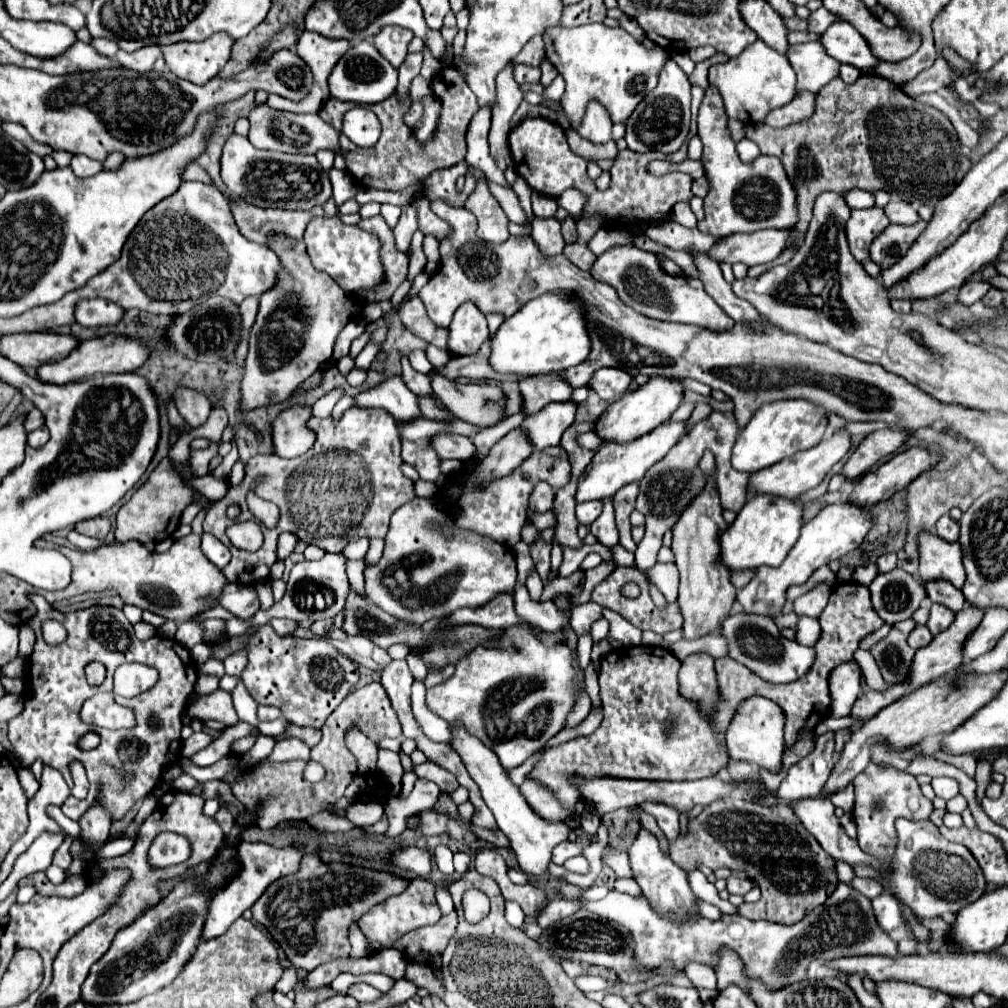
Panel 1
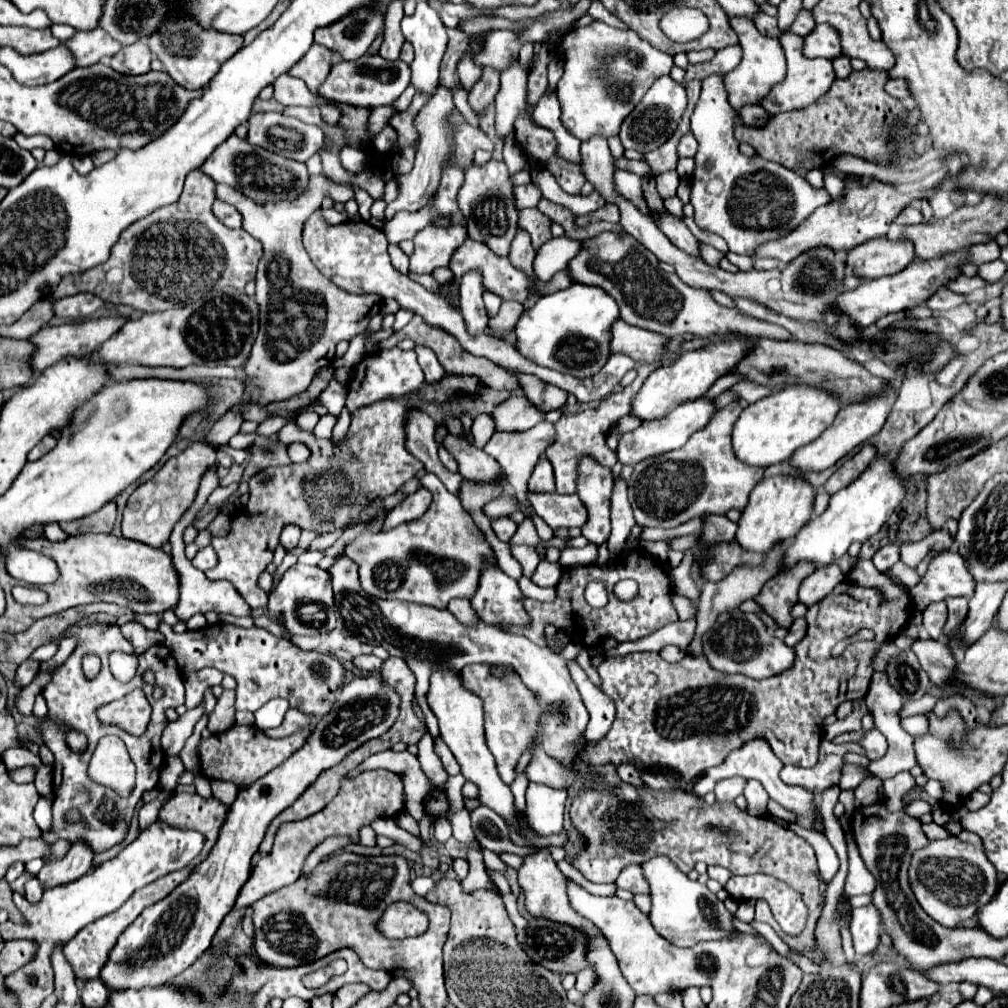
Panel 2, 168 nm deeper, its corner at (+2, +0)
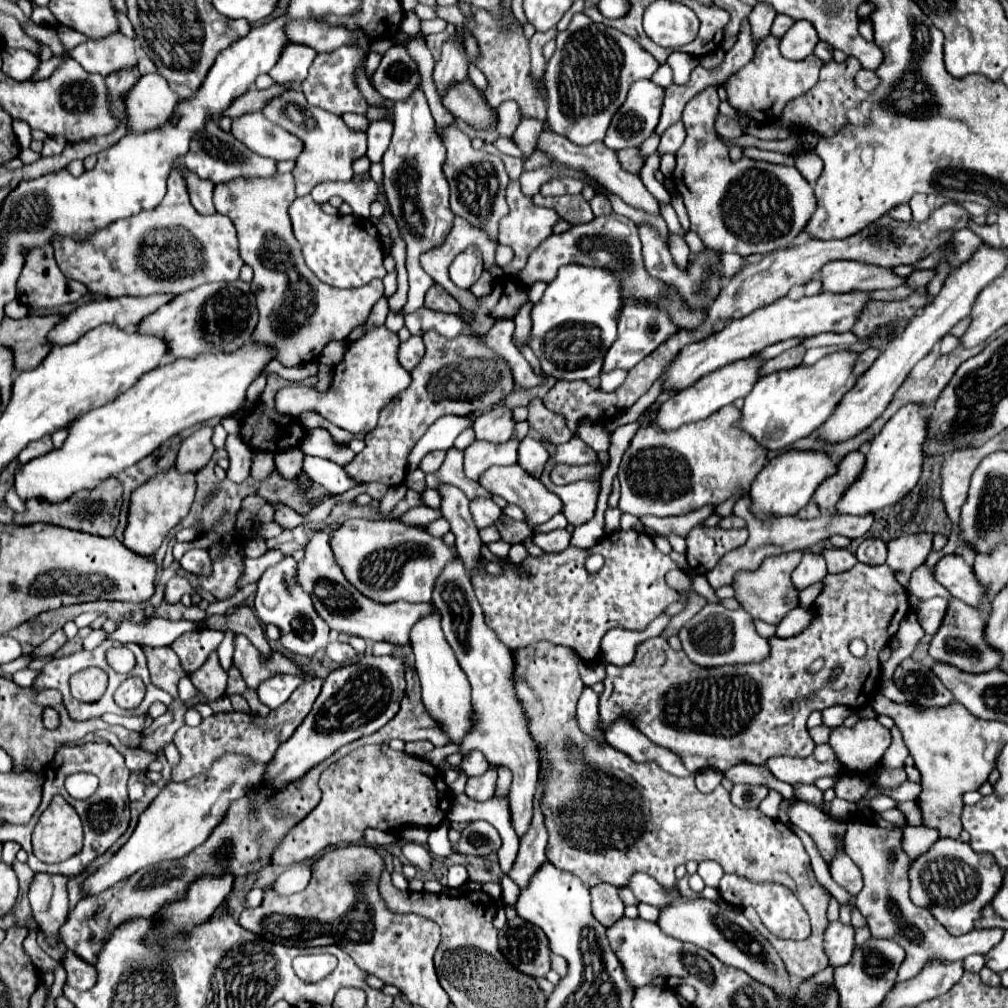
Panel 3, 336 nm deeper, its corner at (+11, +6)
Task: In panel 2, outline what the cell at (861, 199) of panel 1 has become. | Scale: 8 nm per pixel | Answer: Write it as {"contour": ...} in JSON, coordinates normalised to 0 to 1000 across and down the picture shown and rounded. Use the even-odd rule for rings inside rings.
{"contour":[[[818,175],[818,188],[824,192],[824,198],[834,198],[838,194],[838,183],[830,175]]]}

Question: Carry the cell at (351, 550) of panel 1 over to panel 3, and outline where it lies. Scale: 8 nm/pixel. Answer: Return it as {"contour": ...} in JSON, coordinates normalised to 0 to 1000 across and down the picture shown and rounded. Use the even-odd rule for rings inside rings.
{"contour":[[[266,546],[258,554],[242,554],[242,567],[236,575],[236,583],[242,583],[242,581],[254,577],[260,571],[260,567],[268,560],[274,560],[274,556],[278,556],[278,554],[280,554],[280,548],[276,548],[276,546]]]}

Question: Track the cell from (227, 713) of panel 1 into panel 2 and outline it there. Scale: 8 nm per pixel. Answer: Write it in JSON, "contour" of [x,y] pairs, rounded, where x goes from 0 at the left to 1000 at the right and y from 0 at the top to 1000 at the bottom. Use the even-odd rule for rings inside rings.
{"contour":[[[160,615],[156,625],[164,631],[164,641],[170,645],[170,649],[174,649],[174,655],[182,667],[211,661],[235,675],[233,704],[253,706],[271,692],[285,692],[289,702],[295,702],[305,710],[320,712],[328,706],[344,669],[342,661],[332,651],[314,645],[299,645],[289,635],[271,631],[267,625],[255,621],[243,625],[229,619],[211,619],[195,627],[174,629],[170,621]]]}

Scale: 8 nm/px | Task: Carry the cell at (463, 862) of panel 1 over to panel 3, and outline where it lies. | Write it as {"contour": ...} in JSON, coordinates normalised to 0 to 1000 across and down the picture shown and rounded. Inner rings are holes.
{"contour":[[[446,859],[444,863],[444,881],[458,881],[464,875],[464,865],[460,859]]]}

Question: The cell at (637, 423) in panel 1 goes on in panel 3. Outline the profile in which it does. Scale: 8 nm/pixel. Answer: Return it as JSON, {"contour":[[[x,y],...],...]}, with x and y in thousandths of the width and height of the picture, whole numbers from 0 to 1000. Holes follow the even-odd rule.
{"contour":[[[815,290],[804,296],[794,296],[794,298],[784,298],[776,296],[764,304],[748,308],[744,313],[738,313],[736,317],[724,319],[716,329],[708,329],[708,333],[702,333],[700,337],[692,341],[683,341],[675,351],[669,361],[661,367],[661,387],[663,385],[683,385],[696,373],[724,361],[736,355],[742,355],[746,351],[752,351],[760,343],[766,343],[770,339],[788,335],[788,333],[810,333],[813,329],[839,329],[845,325],[845,321],[851,317],[855,306],[861,300],[861,292],[857,290],[845,290],[839,294],[831,294],[825,290]]]}

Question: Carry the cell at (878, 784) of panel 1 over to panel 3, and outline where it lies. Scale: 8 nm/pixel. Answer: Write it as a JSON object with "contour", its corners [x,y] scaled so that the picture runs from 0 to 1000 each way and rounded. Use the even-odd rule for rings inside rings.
{"contour":[[[843,813],[843,825],[839,825],[839,845],[847,857],[855,863],[857,881],[849,889],[849,899],[859,911],[865,929],[883,929],[899,942],[899,952],[895,954],[889,976],[909,968],[915,962],[915,956],[923,948],[935,948],[938,952],[958,950],[962,946],[980,946],[992,933],[994,923],[966,923],[958,929],[942,929],[931,913],[923,907],[921,901],[913,901],[903,893],[903,875],[901,875],[901,849],[893,839],[893,823],[879,823],[871,817],[861,817],[855,813]]]}

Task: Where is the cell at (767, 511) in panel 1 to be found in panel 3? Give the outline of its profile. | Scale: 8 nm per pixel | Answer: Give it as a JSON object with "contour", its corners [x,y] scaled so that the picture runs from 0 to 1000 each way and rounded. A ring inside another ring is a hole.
{"contour":[[[780,446],[766,454],[756,468],[750,472],[750,476],[744,482],[744,494],[746,494],[746,508],[752,514],[764,514],[764,512],[788,512],[794,504],[798,504],[810,484],[823,472],[831,468],[831,458],[825,456],[823,450],[813,446]]]}

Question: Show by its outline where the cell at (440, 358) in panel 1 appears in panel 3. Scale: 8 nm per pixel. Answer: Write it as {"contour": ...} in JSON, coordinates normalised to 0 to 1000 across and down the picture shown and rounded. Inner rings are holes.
{"contour":[[[435,446],[435,448],[425,448],[419,456],[417,456],[417,466],[421,468],[421,470],[427,470],[427,468],[433,468],[437,462],[438,462],[438,458],[440,458],[440,452],[442,452],[442,448],[440,446]]]}

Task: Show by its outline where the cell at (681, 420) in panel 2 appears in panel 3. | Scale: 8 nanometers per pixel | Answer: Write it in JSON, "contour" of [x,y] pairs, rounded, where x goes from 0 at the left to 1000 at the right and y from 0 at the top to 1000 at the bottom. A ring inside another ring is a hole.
{"contour":[[[744,353],[744,355],[732,357],[732,359],[720,361],[718,365],[714,365],[710,369],[704,369],[704,373],[696,373],[696,377],[692,377],[692,381],[687,381],[685,385],[675,387],[669,395],[665,395],[663,399],[659,399],[657,405],[655,405],[655,409],[653,409],[653,415],[647,419],[647,423],[653,423],[657,427],[671,427],[677,421],[692,419],[692,417],[702,415],[704,411],[708,411],[716,403],[726,401],[730,395],[742,393],[744,387],[746,387],[746,383],[752,377],[752,367],[756,365],[758,359],[760,357],[756,357],[752,353]]]}

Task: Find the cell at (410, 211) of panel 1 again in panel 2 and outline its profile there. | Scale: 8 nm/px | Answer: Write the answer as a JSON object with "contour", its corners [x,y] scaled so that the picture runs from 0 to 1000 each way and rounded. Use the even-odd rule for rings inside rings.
{"contour":[[[436,85],[436,89],[432,91],[432,95],[416,109],[416,113],[412,115],[410,123],[412,129],[416,131],[416,145],[414,145],[414,155],[412,155],[412,167],[406,173],[394,173],[394,181],[396,181],[396,194],[394,198],[386,200],[382,206],[381,217],[386,219],[396,209],[414,210],[416,206],[420,206],[422,202],[426,202],[426,198],[430,196],[434,185],[436,185],[436,177],[439,171],[439,161],[443,159],[447,145],[445,145],[445,127],[441,123],[443,113],[451,109],[447,91],[439,85]]]}

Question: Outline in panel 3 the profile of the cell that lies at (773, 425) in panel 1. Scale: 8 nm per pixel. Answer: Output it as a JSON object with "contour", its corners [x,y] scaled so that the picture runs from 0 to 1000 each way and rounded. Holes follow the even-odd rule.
{"contour":[[[827,349],[823,353],[813,355],[806,363],[788,363],[786,367],[772,367],[762,373],[756,373],[746,389],[738,395],[736,417],[732,425],[744,429],[752,440],[762,446],[776,446],[786,442],[790,437],[804,433],[810,425],[813,425],[835,393],[847,385],[849,373],[845,371],[851,351],[847,349]]]}

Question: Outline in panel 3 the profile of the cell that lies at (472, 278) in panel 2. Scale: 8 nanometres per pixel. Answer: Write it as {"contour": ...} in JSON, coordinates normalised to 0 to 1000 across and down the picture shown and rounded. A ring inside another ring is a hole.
{"contour":[[[472,244],[456,250],[446,262],[446,276],[454,286],[466,286],[478,272],[478,250]]]}

